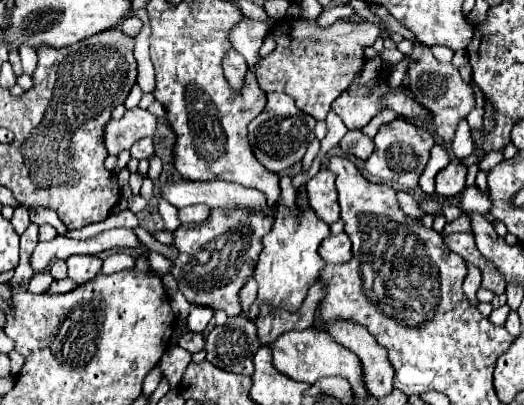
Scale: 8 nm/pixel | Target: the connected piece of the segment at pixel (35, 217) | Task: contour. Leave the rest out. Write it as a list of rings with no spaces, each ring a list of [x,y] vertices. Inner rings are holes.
[[[30,207],[28,209],[30,211],[30,221],[32,223],[36,223],[36,225],[42,225],[42,223],[50,223],[60,235],[64,235],[66,233],[66,229],[64,229],[64,225],[60,225],[58,223],[58,217],[56,217],[56,213],[52,213],[52,209],[42,209],[42,207]]]

